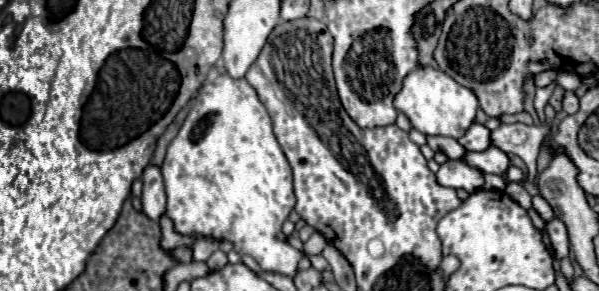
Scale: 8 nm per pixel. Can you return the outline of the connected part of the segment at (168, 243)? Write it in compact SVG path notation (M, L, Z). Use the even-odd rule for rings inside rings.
M165 214L160 218L159 225L161 229L160 245L163 250L173 250L177 246L185 246L185 244L193 244L193 240L183 240L183 236L175 236L175 230L171 228L171 219Z

